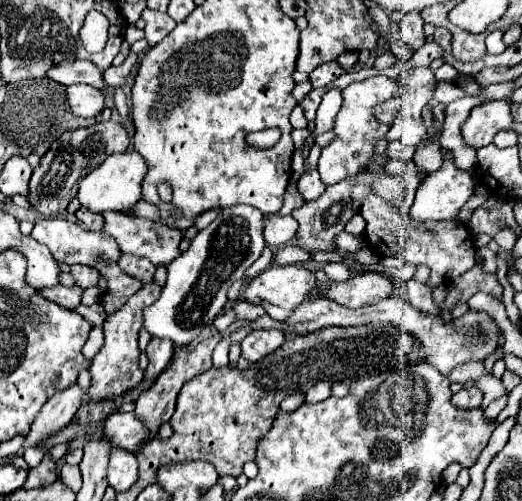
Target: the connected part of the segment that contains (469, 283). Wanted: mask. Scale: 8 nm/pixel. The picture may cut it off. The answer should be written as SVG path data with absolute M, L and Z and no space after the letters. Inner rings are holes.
M482 264L472 266L472 270L464 272L460 278L454 280L454 284L450 284L450 292L446 296L446 310L452 310L452 306L456 302L468 302L472 294L476 292L488 292L492 296L502 296L502 286L496 278L496 274L488 274L484 272Z

